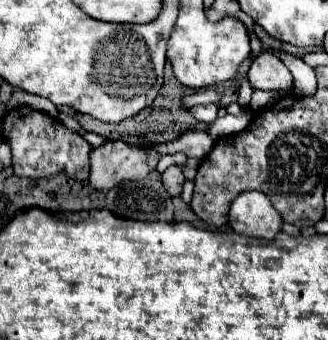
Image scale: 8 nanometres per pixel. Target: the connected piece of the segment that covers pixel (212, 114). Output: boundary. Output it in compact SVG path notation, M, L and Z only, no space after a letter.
M213 103L191 107L193 117L195 117L197 121L203 121L203 123L211 123L211 121L215 121L215 119L217 119L217 111L219 111L219 109L217 109L217 105L213 105Z

